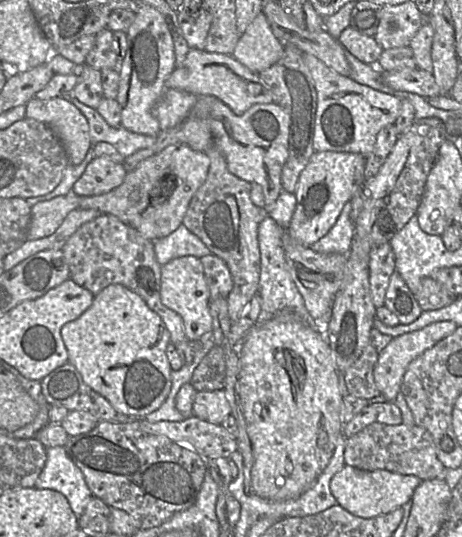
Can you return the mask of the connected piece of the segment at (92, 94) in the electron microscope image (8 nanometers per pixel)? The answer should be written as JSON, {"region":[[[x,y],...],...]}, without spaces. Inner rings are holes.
{"region":[[[87,64],[76,65],[77,83],[72,90],[81,103],[97,108],[103,96],[101,73]]]}

